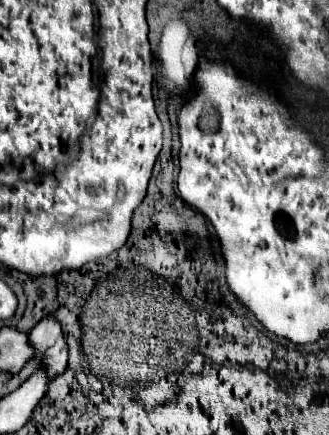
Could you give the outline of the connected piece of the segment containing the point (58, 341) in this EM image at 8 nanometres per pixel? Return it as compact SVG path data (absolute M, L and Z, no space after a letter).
M45 316L29 334L31 344L37 348L37 356L43 356L49 378L59 376L67 370L69 346L63 336L61 322L55 316Z

